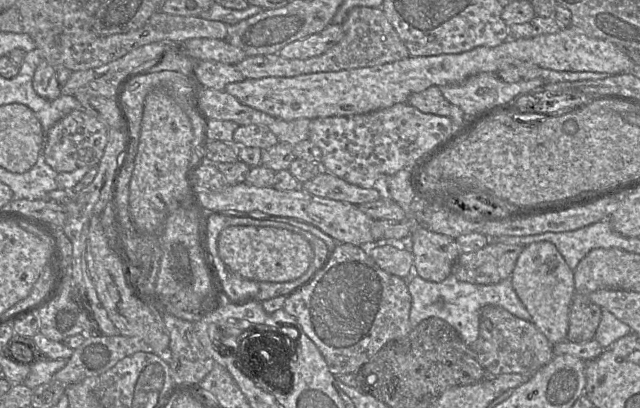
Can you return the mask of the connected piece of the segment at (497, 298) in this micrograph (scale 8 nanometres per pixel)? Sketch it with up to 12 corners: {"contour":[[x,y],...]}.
{"contour":[[414,272],[411,328],[429,317],[452,325],[468,345],[480,312],[498,305],[531,321],[511,277],[472,284],[450,274],[431,282]]}

